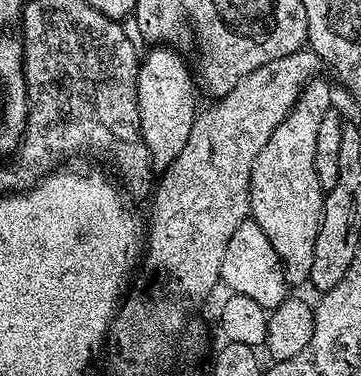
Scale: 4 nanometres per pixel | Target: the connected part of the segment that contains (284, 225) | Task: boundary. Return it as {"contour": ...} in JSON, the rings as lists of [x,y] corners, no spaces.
{"contour":[[[324,78],[313,80],[299,94],[295,106],[275,126],[275,134],[267,138],[267,146],[259,150],[249,183],[249,210],[251,218],[267,234],[267,242],[275,250],[285,271],[285,280],[291,286],[305,284],[311,274],[311,262],[315,262],[315,238],[319,238],[319,226],[325,209],[325,193],[319,186],[319,174],[315,174],[315,141],[319,135],[319,122],[334,107],[333,92]]]}

